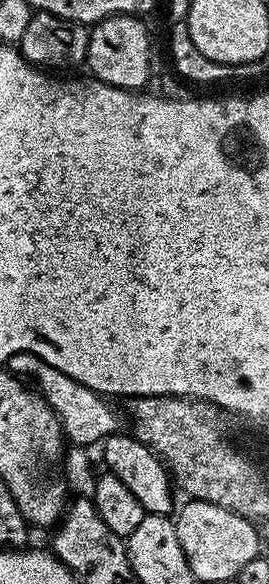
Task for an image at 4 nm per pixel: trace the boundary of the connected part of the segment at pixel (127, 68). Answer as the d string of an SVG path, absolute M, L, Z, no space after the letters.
M110 16L93 25L88 38L85 67L93 79L108 86L142 90L150 80L150 32L138 16Z

